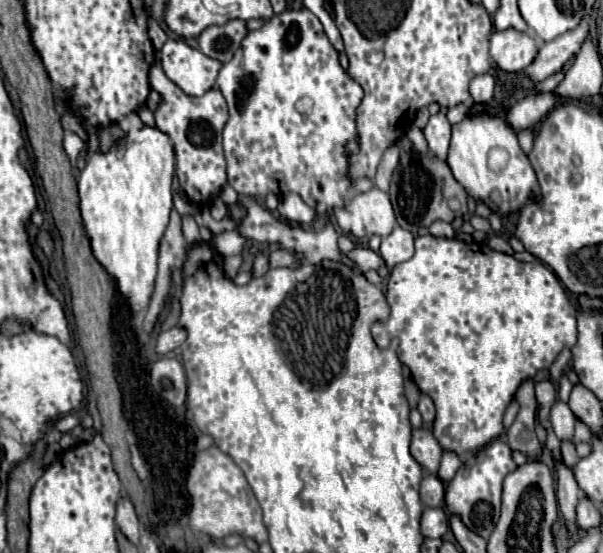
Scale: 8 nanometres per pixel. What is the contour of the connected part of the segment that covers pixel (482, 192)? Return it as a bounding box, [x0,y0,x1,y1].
[447,113,537,215]

